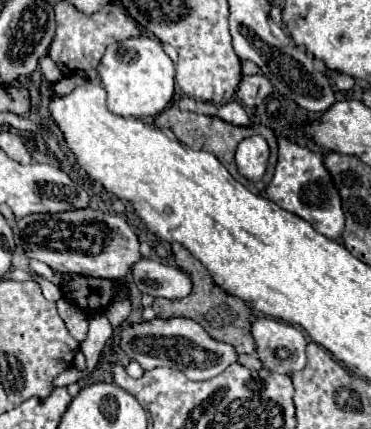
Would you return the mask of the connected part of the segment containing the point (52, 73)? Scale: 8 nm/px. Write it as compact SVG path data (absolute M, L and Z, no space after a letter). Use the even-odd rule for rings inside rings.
M46 55L42 61L40 61L40 71L42 71L42 75L48 79L48 81L58 81L58 79L62 79L62 73L58 71L58 67L56 67L56 63Z

